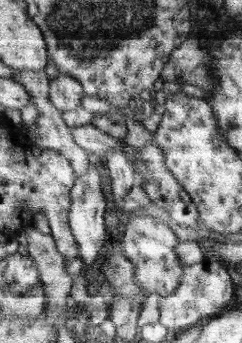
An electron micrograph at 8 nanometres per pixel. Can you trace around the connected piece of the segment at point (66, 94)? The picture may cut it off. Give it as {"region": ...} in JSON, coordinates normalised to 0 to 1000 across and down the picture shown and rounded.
{"region":[[[244,204],[231,227],[202,242],[202,292],[211,303],[269,329],[306,327],[335,312],[335,289],[355,277],[347,248],[289,213]]]}

